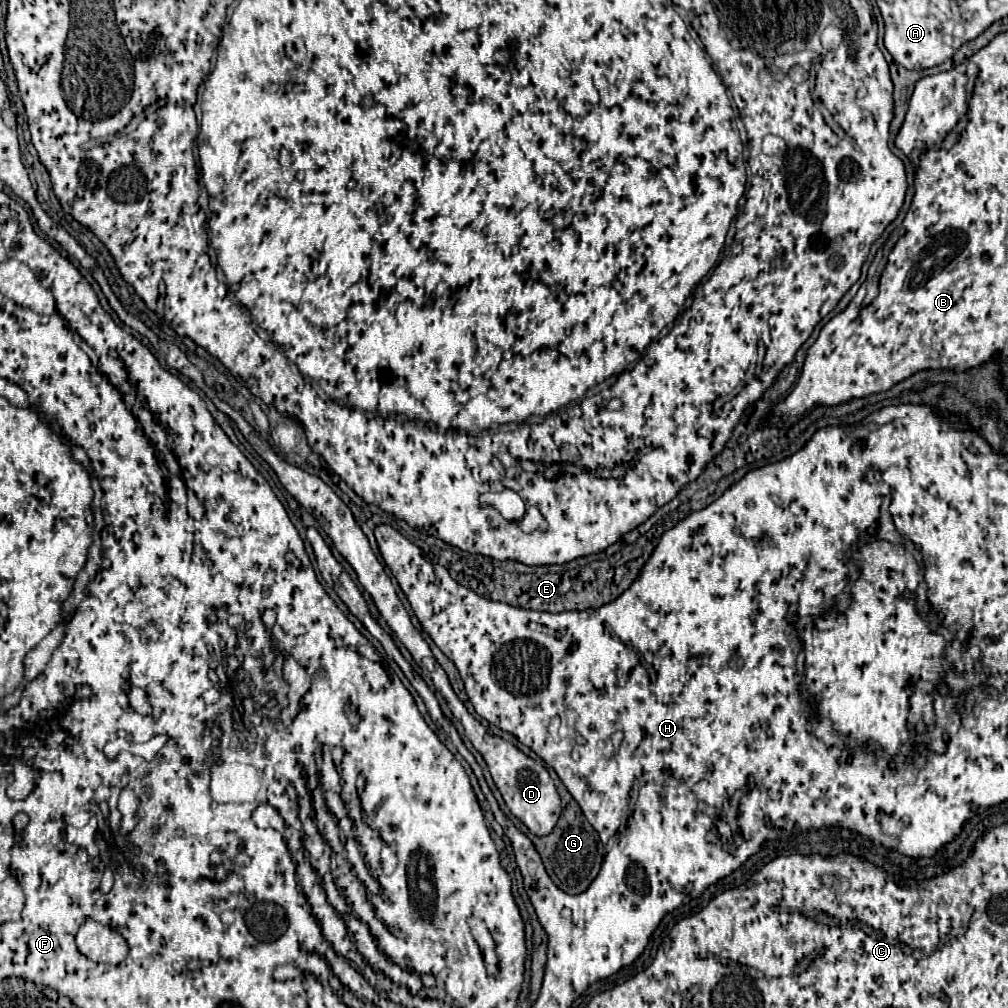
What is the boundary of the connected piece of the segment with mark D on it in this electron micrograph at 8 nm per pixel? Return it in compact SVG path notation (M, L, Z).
M435 665L431 679L433 679L435 689L445 697L445 701L447 701L453 717L461 721L461 725L465 729L465 735L471 741L471 745L485 759L485 763L489 767L489 773L491 773L491 777L493 777L493 781L495 781L495 785L499 789L499 793L503 795L503 801L509 807L509 811L531 833L535 833L535 835L547 835L547 833L551 833L551 829L555 827L555 823L559 819L559 813L561 813L561 801L559 801L559 793L557 793L557 789L553 785L553 779L549 777L547 769L539 761L527 757L521 749L517 749L509 741L505 741L505 739L501 739L497 735L489 735L489 731L465 709L465 705L453 693L453 689L449 685L449 679L447 679L445 671L439 665Z

